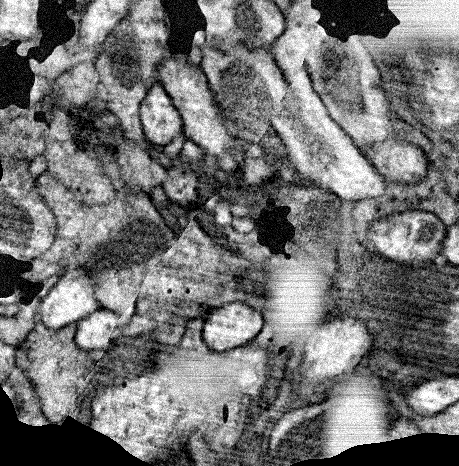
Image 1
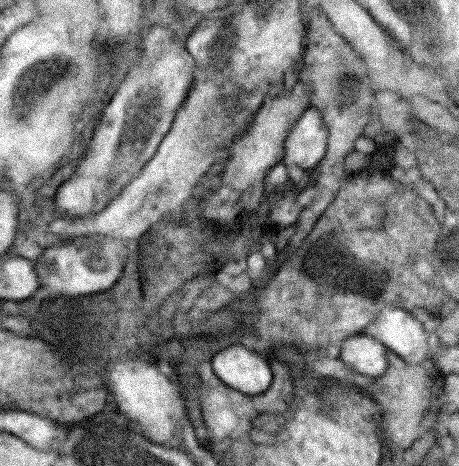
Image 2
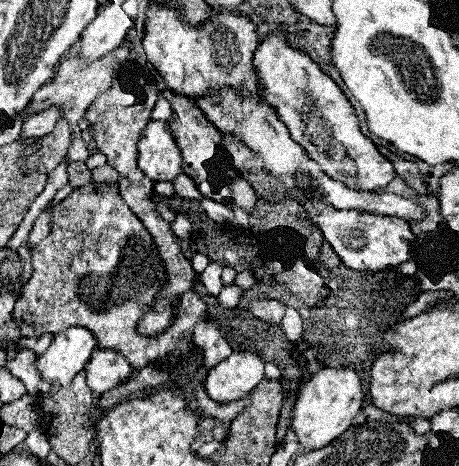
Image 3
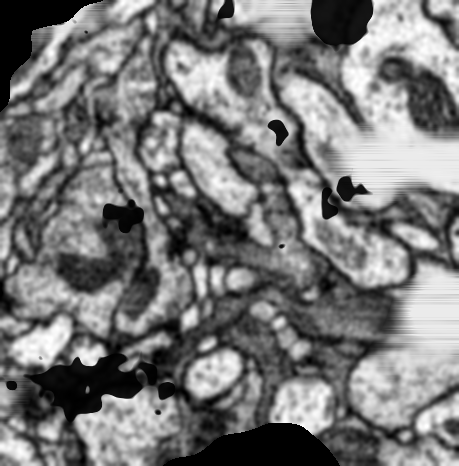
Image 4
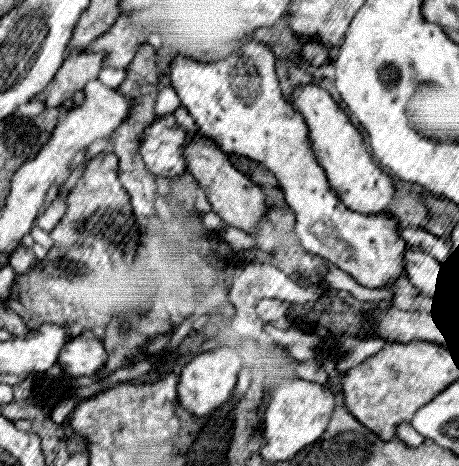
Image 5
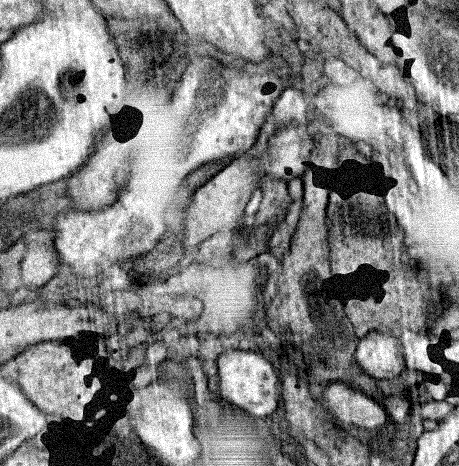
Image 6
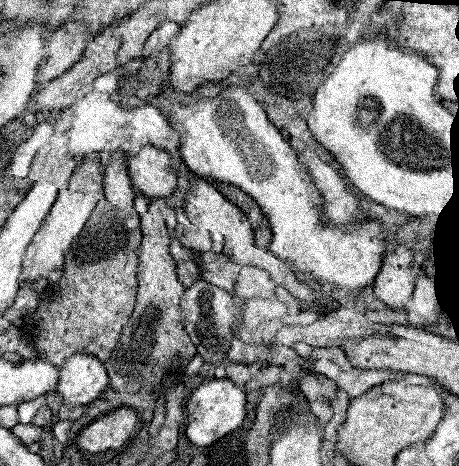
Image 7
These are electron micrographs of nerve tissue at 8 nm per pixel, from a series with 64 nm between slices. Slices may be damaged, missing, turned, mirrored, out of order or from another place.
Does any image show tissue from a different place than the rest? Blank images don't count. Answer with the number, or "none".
none

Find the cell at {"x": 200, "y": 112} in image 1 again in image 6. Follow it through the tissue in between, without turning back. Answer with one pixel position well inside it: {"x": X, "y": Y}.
{"x": 217, "y": 206}

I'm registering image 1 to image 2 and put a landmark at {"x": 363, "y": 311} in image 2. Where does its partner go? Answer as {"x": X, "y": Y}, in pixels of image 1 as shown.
{"x": 99, "y": 286}

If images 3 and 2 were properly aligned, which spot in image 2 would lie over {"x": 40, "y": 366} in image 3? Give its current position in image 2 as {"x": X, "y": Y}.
{"x": 435, "y": 347}

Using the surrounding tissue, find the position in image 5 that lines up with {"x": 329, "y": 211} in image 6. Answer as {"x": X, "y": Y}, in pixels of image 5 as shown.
{"x": 129, "y": 211}

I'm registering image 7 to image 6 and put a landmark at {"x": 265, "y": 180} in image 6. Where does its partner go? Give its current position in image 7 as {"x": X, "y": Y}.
{"x": 171, "y": 198}

